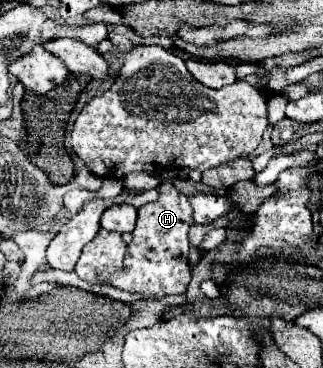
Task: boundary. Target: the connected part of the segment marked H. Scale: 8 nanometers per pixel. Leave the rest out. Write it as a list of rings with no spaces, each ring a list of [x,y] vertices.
[[[169,182],[159,184],[157,190],[159,190],[159,198],[153,202],[147,202],[145,206],[139,208],[137,226],[133,230],[133,240],[127,244],[125,268],[121,274],[115,274],[111,280],[111,284],[115,288],[131,292],[131,294],[141,294],[141,296],[145,296],[145,300],[161,300],[171,294],[183,294],[191,280],[191,266],[189,266],[189,258],[187,258],[187,254],[189,254],[187,232],[189,232],[189,226],[193,224],[193,216],[191,216],[193,212],[191,212],[189,200]]]

